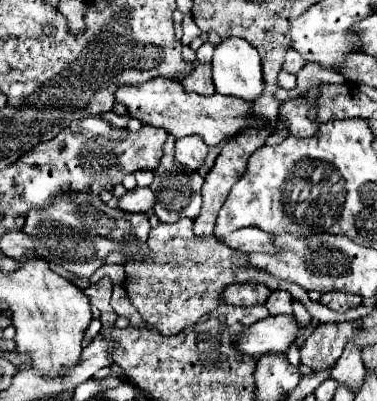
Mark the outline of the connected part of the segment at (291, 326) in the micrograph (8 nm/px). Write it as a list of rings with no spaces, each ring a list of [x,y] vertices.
[[[277,315],[261,319],[243,329],[243,339],[235,343],[235,349],[243,355],[255,357],[263,353],[287,351],[297,337],[297,323],[293,315]]]

